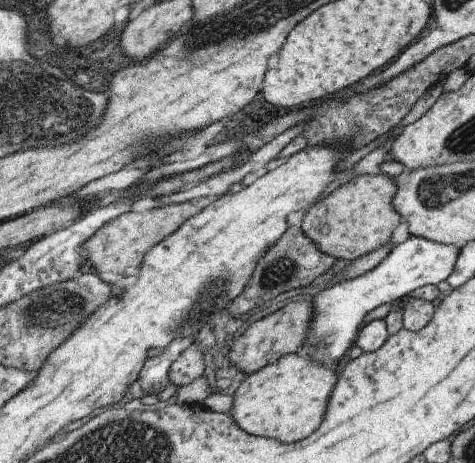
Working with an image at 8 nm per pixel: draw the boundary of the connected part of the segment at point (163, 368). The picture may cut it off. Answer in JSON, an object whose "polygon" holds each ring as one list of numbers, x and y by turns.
{"polygon":[[168,348,162,352,153,352,139,373,140,386,145,395,159,394,170,383,169,369,173,363,167,350]]}

